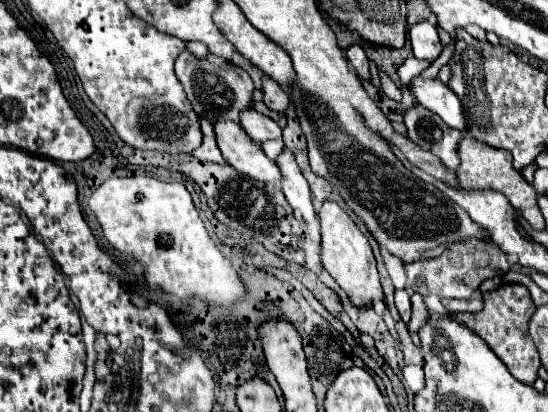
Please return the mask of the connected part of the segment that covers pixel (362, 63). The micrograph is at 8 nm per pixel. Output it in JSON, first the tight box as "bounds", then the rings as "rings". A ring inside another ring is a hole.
{"bounds":[346,45,370,79],"rings":[[[350,45],[346,49],[346,59],[356,69],[358,77],[362,77],[362,79],[370,77],[370,73],[368,73],[368,57],[366,57],[366,53],[364,53],[364,49],[360,45]]]}

